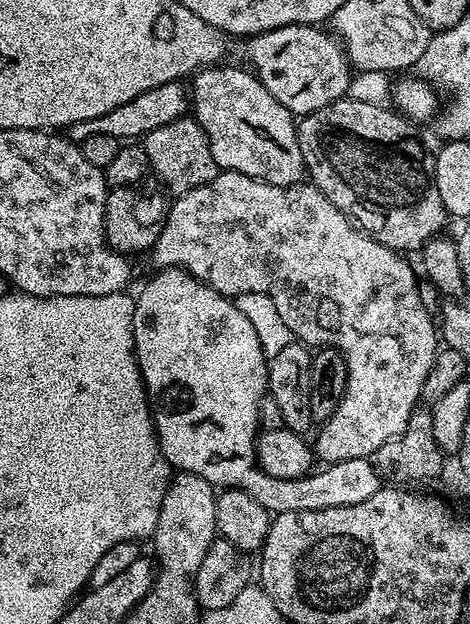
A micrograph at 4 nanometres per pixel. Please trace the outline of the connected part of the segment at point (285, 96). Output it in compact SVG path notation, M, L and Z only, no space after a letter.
M289 25L267 33L258 33L245 42L246 57L250 60L249 68L253 70L265 89L289 113L305 115L312 111L320 111L320 107L333 101L341 101L350 92L352 66L346 59L346 51L342 48L337 36L329 32L321 33L320 30L318 25Z

